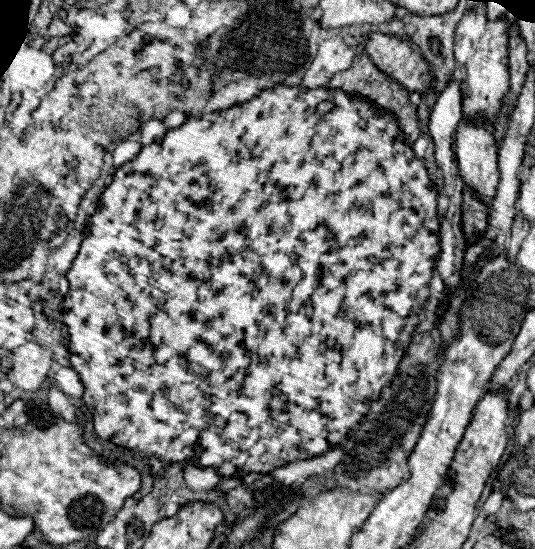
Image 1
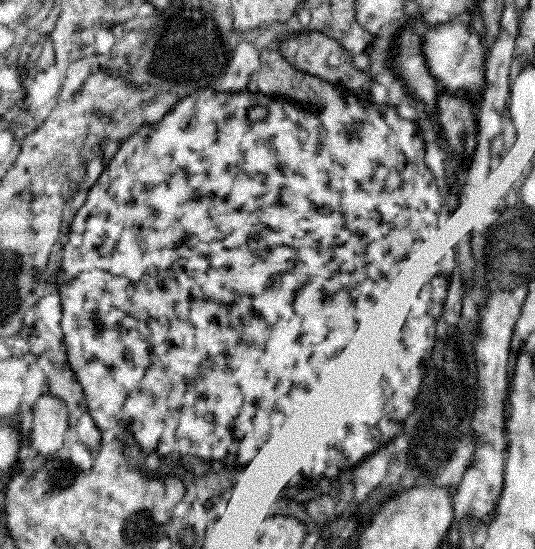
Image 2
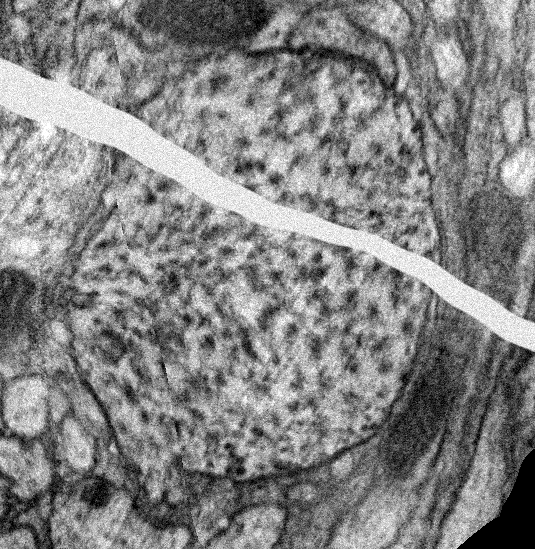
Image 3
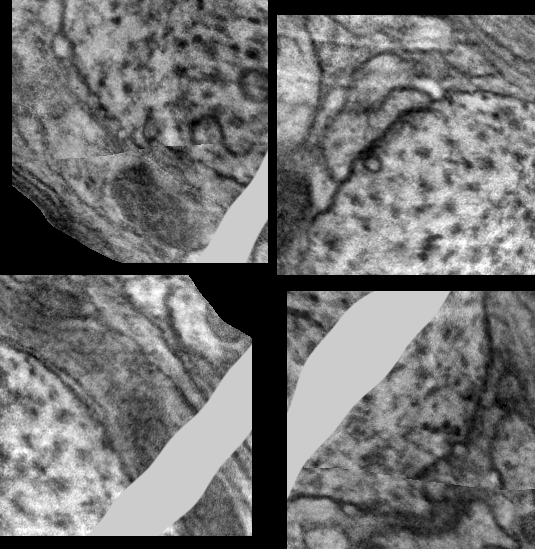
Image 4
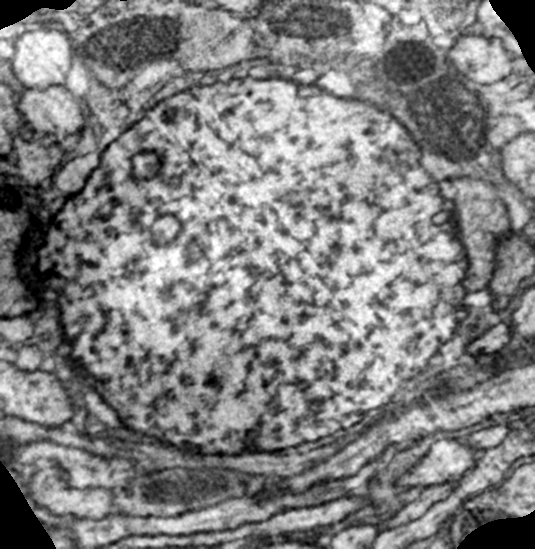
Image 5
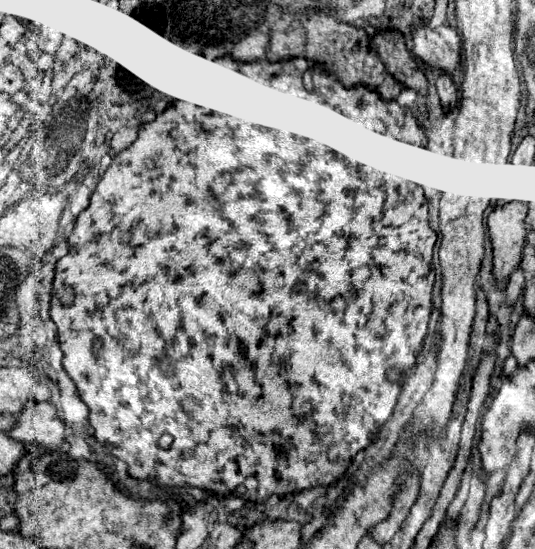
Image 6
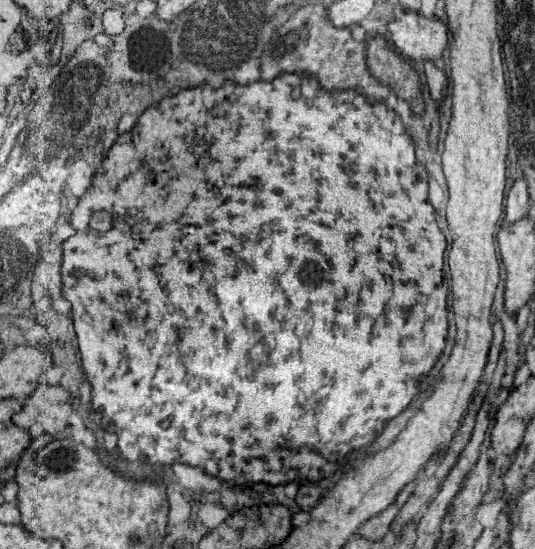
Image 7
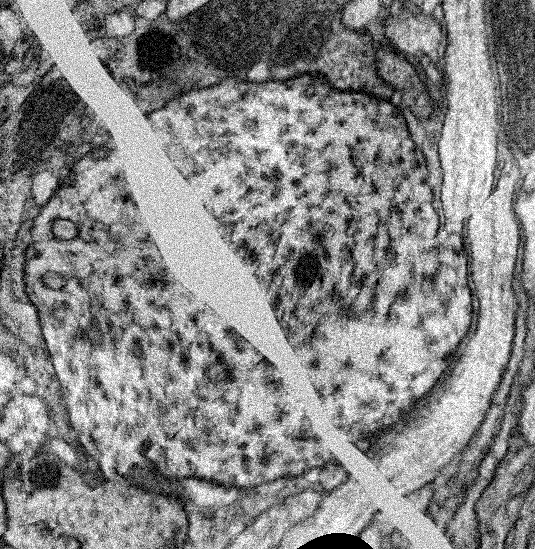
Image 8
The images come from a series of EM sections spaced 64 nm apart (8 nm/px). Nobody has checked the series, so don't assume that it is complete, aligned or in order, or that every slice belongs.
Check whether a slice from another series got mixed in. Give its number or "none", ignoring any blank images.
none

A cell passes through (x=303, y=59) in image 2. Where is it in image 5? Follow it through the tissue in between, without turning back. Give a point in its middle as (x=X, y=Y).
(x=517, y=261)

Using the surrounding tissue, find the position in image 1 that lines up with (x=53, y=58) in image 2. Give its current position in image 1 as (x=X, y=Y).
(x=116, y=7)

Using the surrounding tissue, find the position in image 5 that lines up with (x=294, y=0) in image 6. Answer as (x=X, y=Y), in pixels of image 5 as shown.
(x=503, y=169)

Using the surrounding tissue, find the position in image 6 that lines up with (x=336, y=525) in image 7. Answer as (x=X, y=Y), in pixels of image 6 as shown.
(x=344, y=531)

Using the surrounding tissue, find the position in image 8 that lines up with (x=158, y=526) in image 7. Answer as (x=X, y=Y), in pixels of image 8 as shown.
(x=177, y=544)

